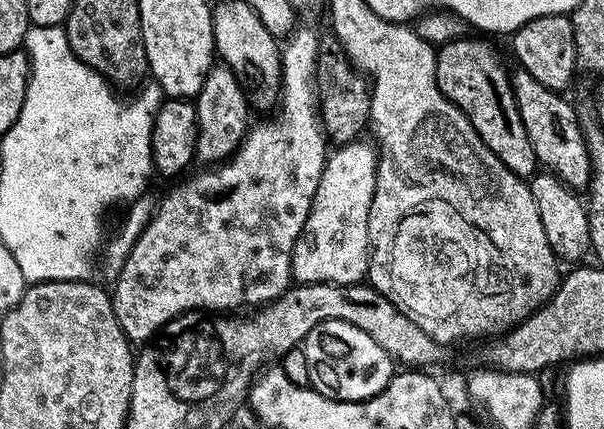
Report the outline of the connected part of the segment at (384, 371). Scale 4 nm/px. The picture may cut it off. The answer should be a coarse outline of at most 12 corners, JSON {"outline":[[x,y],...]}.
{"outline":[[317,325],[304,342],[309,388],[363,401],[396,372],[360,327]]}

